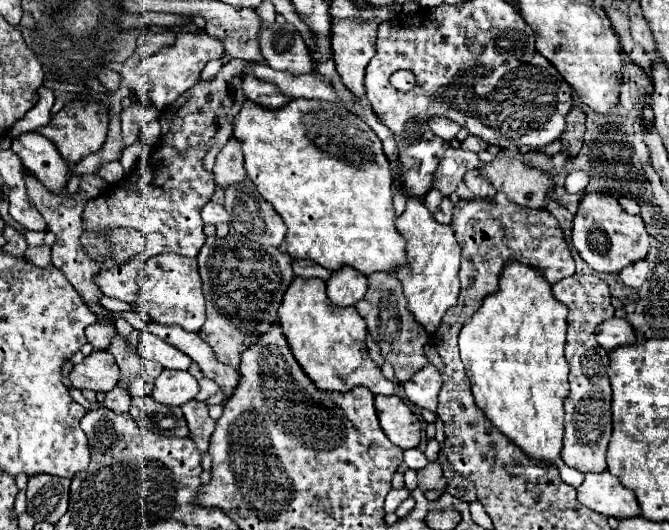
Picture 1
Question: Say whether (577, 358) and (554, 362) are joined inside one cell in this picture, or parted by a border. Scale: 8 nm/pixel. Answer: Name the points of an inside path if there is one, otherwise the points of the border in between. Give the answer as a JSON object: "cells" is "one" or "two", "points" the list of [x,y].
{"cells":"two","points":[[552,285],[554,296],[562,304],[565,304],[569,310],[565,357],[569,364],[570,391],[563,405],[565,410],[563,442]]}

